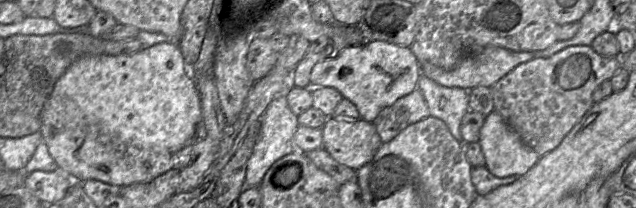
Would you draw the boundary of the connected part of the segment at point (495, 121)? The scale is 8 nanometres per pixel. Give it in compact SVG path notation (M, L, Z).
M496 110L485 117L479 144L485 166L498 178L524 175L540 159Z

